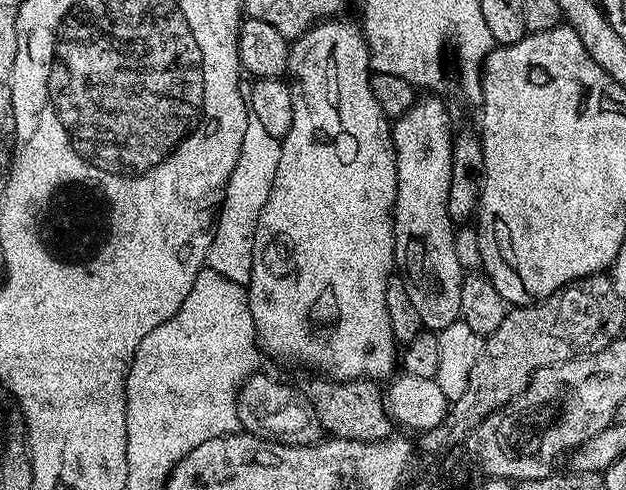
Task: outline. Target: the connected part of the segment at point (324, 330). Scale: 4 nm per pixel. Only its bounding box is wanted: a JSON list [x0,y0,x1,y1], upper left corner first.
[246,16,398,382]

